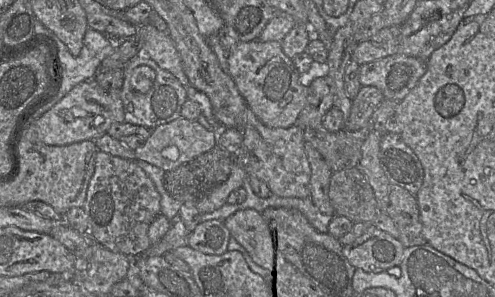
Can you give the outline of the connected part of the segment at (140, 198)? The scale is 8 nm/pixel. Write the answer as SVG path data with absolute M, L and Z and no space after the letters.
M98 151L95 172L90 180L83 208L89 218L90 238L107 249L131 259L143 255L151 246L148 229L161 213L161 196L153 181L136 160Z

